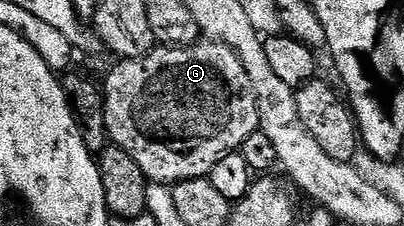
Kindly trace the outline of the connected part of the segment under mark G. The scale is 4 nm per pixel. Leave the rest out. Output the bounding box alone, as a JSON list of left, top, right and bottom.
[101,41,258,185]

